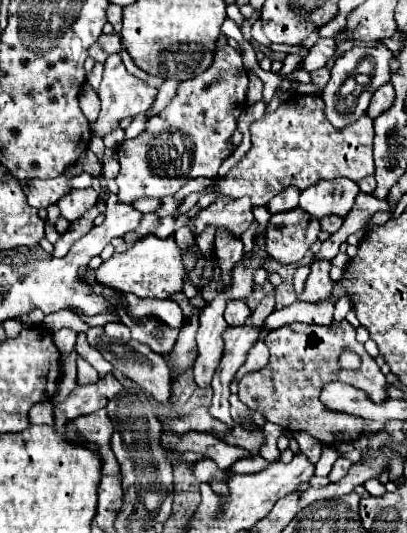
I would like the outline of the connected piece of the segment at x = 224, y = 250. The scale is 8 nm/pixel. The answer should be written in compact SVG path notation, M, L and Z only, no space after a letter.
M216 234L214 246L216 246L216 256L218 256L220 268L222 268L222 282L224 282L224 286L228 286L230 272L232 272L234 264L242 258L244 244L240 238L230 238L230 234Z

